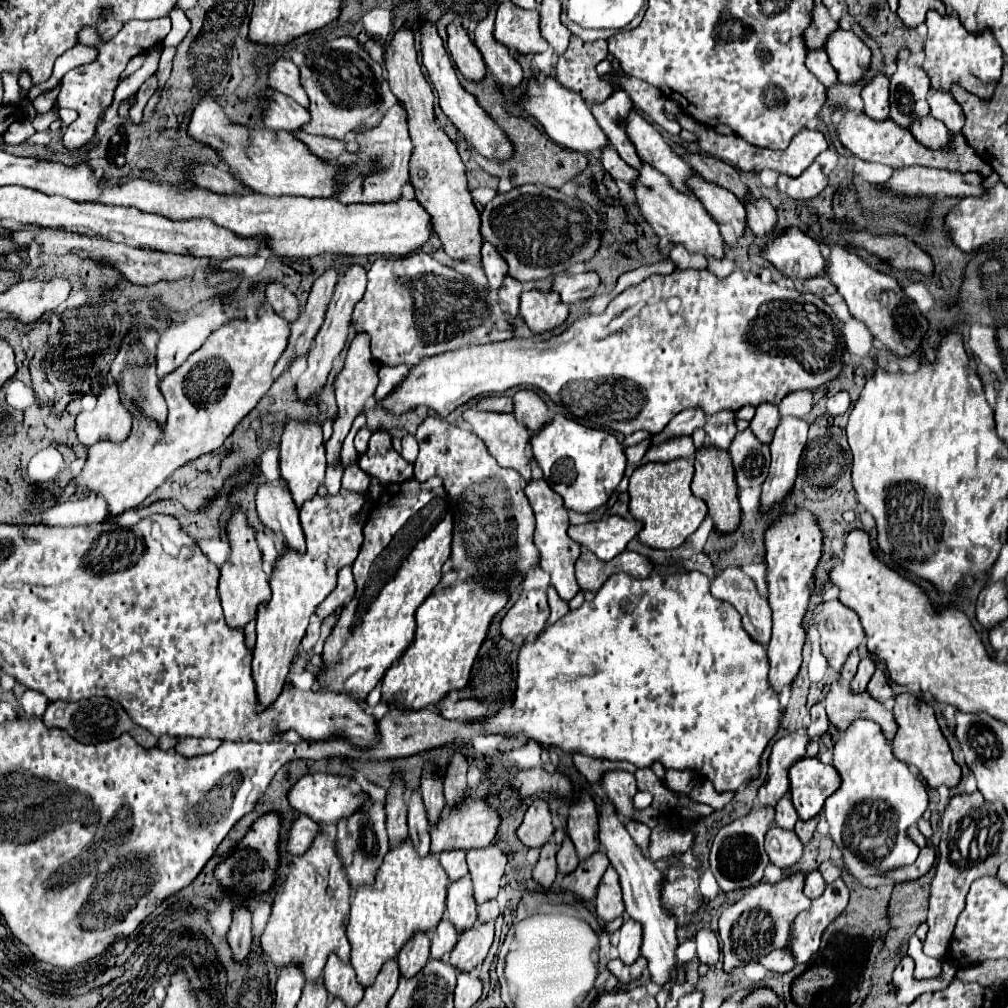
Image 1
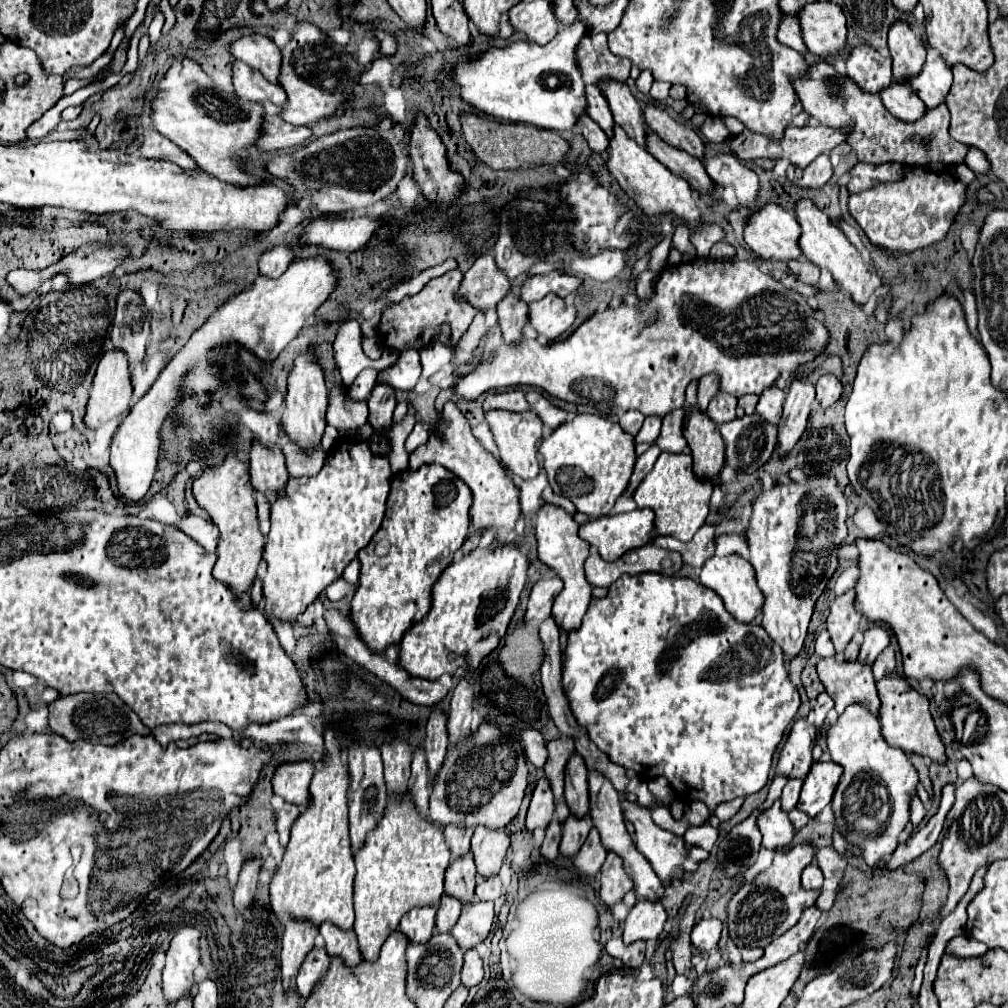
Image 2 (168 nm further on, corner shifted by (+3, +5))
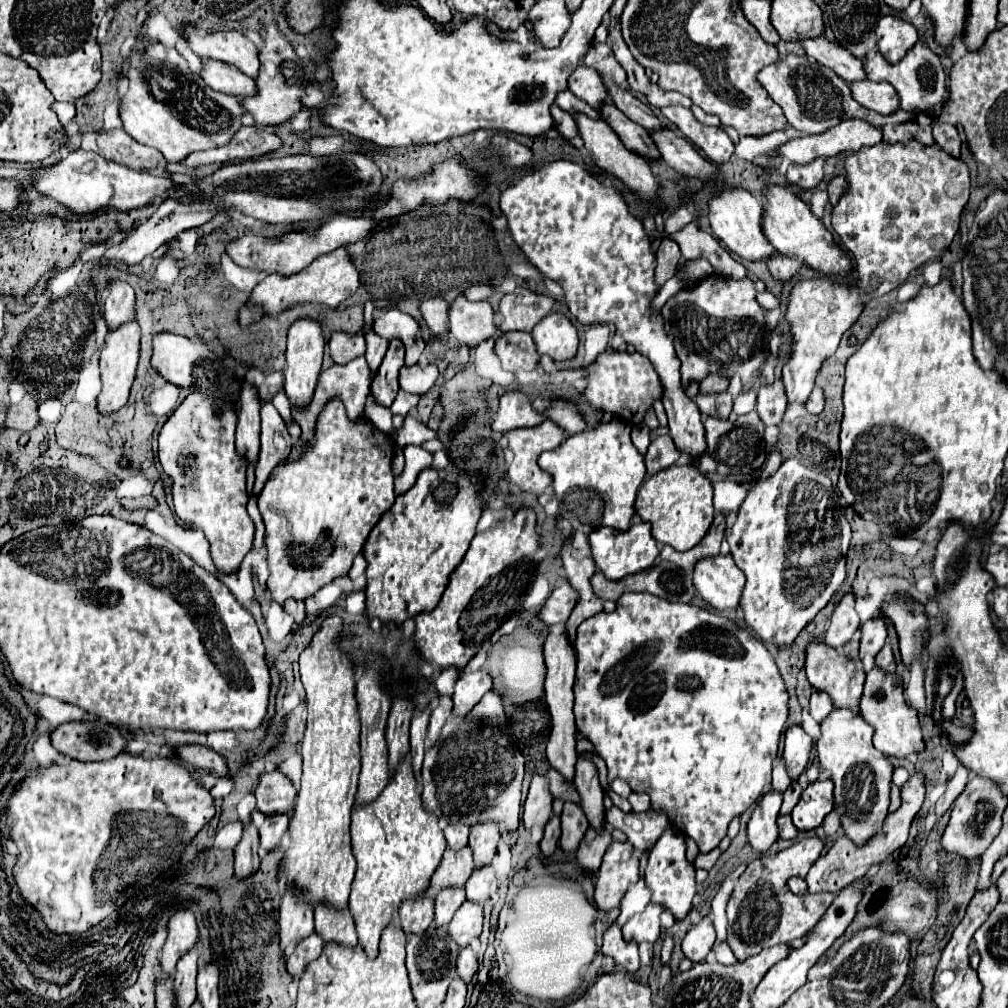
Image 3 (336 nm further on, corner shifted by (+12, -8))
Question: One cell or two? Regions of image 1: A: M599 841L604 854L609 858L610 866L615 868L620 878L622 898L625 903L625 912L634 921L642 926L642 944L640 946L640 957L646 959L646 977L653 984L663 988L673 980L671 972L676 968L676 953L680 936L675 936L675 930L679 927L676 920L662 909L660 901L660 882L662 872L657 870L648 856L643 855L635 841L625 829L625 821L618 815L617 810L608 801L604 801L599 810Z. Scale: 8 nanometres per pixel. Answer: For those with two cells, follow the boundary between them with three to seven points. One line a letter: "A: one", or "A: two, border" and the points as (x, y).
A: one

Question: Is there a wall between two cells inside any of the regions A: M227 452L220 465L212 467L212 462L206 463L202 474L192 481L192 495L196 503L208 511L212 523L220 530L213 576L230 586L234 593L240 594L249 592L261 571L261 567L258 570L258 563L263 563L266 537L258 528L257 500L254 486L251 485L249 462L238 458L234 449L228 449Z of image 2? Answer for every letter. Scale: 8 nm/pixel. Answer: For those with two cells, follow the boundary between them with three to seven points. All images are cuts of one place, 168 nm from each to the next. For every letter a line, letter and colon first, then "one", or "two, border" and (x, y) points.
A: one

